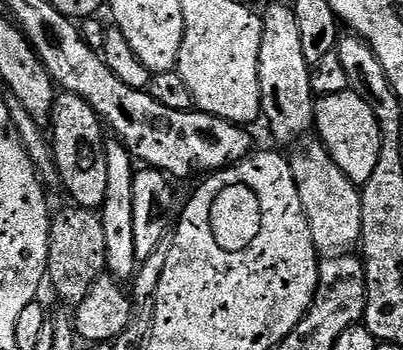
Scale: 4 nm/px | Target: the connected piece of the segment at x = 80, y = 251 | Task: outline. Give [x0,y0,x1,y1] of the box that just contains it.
[47,206,107,306]

